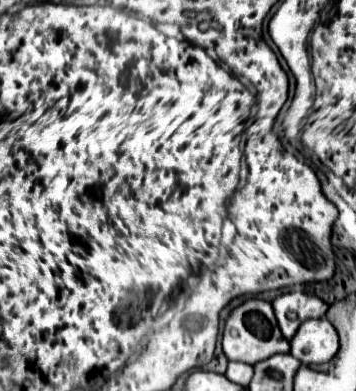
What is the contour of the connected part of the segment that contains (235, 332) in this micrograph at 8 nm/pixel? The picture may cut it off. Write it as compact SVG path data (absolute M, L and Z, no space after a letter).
M249 299L243 305L239 305L235 311L231 311L223 331L223 351L229 361L241 361L249 365L269 359L275 353L289 353L289 341L283 339L279 331L271 303L261 299Z

